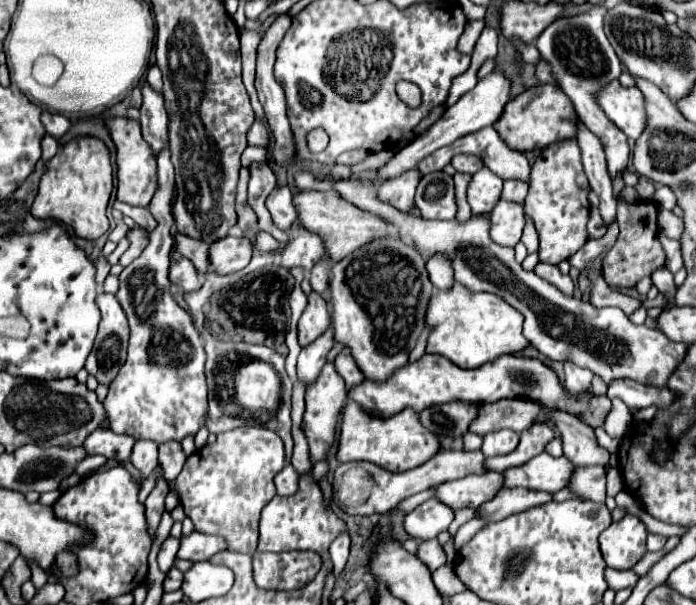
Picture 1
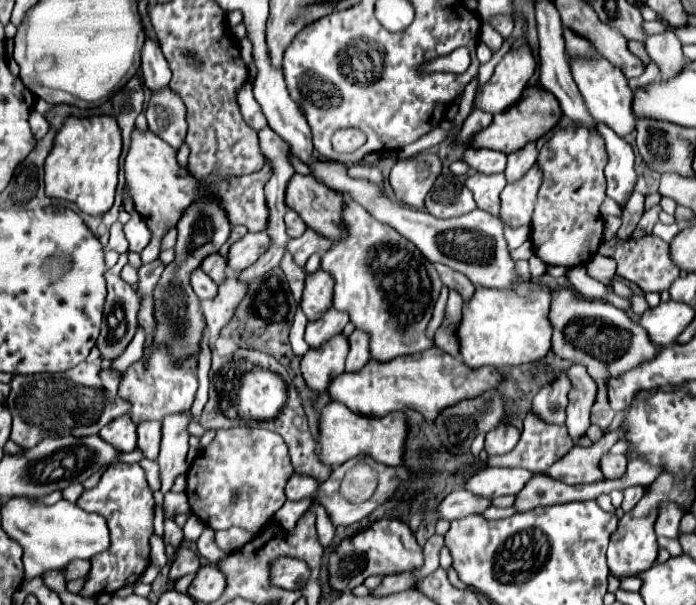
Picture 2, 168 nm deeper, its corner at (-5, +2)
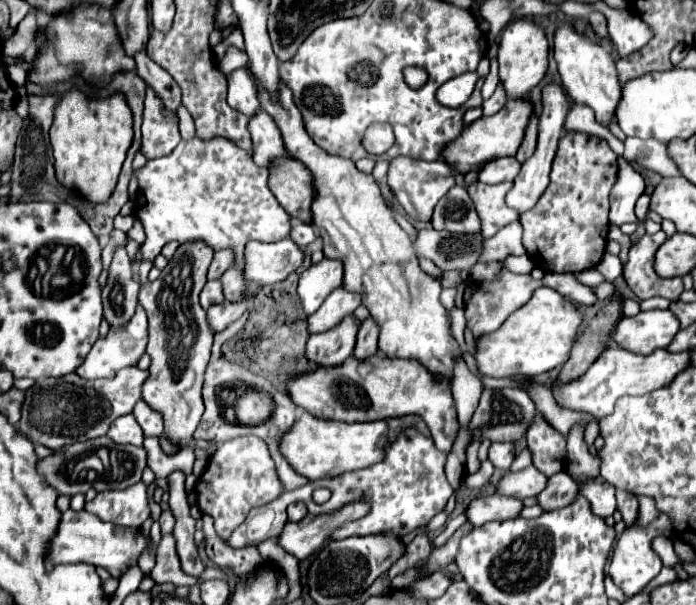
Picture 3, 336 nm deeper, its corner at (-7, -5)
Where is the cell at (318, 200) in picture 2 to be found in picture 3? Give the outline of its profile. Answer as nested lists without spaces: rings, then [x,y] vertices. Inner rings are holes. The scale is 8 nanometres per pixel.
[[[289,156],[277,158],[277,162],[269,166],[269,190],[289,216],[311,222],[311,174],[299,160]]]

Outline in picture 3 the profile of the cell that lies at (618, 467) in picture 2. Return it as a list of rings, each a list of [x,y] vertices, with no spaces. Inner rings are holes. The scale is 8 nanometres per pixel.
[[[617,490],[617,510],[621,512],[625,526],[627,526],[627,528],[633,526],[633,524],[637,522],[637,516],[639,516],[637,496],[629,492],[629,498],[627,498],[627,492],[625,492],[625,490]]]

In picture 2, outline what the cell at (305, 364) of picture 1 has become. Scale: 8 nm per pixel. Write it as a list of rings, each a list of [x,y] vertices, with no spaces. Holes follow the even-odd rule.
[[[327,311],[319,321],[307,323],[305,329],[305,341],[311,349],[319,349],[321,343],[327,343],[327,339],[331,339],[333,335],[339,335],[343,331],[343,327],[347,325],[349,315],[341,313],[341,311]]]

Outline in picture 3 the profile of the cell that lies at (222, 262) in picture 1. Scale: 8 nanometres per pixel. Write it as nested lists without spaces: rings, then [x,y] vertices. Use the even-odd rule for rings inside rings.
[[[279,240],[273,244],[249,242],[245,248],[245,278],[257,284],[277,284],[293,274],[305,254],[291,240]]]

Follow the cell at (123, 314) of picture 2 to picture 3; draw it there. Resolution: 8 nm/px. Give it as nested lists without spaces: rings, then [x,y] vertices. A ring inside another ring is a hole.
[[[123,246],[115,248],[109,266],[107,286],[103,288],[103,310],[111,326],[125,324],[137,306],[139,284],[133,280],[133,266]]]

